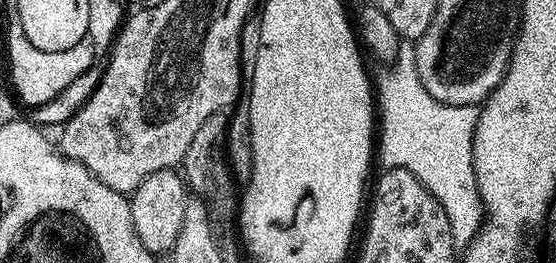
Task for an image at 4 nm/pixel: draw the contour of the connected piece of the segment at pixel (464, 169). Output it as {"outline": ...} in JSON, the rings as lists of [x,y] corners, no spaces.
{"outline":[[[399,43],[398,54],[387,68],[390,69],[376,80],[380,136],[382,132],[382,141],[379,144],[377,141],[376,152],[382,155],[381,167],[403,168],[411,172],[425,186],[428,194],[444,206],[455,245],[465,246],[484,223],[482,199],[472,162],[472,142],[479,109],[475,106],[448,106],[432,98],[432,94],[424,90],[424,82],[420,82],[413,43]]]}

